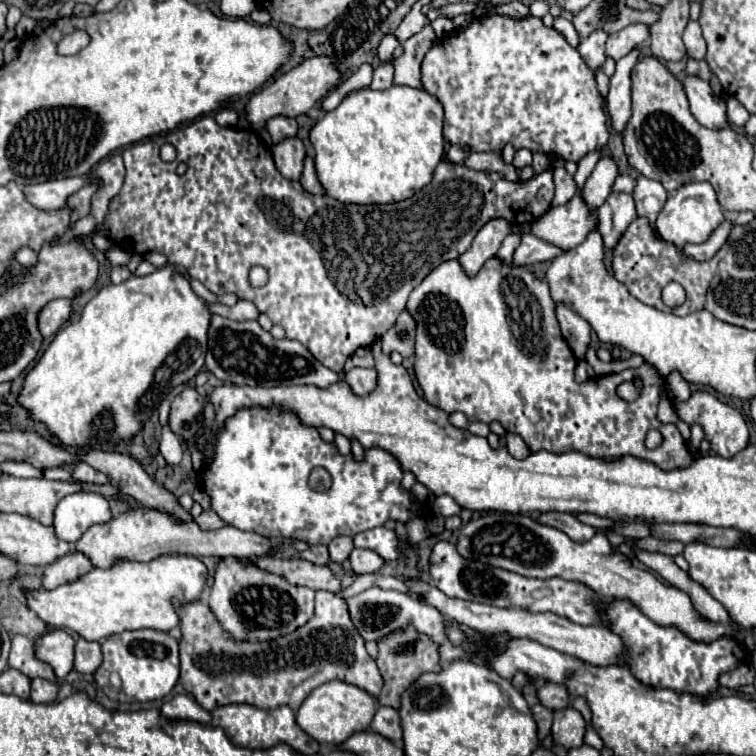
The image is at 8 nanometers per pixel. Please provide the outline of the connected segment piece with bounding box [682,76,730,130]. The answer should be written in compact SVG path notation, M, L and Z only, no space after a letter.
M686 76L682 82L690 102L690 112L702 126L710 130L722 130L730 126L726 114L726 102L712 92L708 82L696 76Z

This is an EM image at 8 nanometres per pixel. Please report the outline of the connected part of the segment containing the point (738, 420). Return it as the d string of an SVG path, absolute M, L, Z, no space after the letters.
M696 390L690 394L690 398L686 402L674 402L674 410L676 410L678 418L684 420L688 426L692 426L692 424L702 426L706 440L710 442L710 448L724 458L730 458L732 454L744 450L748 446L748 426L746 426L744 416L736 408L720 402L710 392Z

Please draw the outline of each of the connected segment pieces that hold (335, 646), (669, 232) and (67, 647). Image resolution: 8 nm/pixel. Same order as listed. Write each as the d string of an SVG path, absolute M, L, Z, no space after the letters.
M326 590L316 592L316 614L314 618L302 626L300 630L278 638L276 642L232 642L230 634L220 630L216 618L208 606L200 600L184 604L180 608L180 628L182 628L182 642L180 642L180 682L188 694L194 698L244 698L244 704L272 710L276 706L290 706L294 712L300 708L304 698L320 684L328 680L342 680L366 690L370 696L378 698L382 690L382 676L378 672L376 662L368 656L364 640L360 638L358 630L350 622L348 606L342 596L336 596Z
M690 182L678 188L676 194L666 200L656 220L656 228L666 242L672 242L676 246L702 244L722 224L722 220L724 220L724 214L712 186L708 186L708 182Z
M62 628L40 634L34 640L34 654L38 660L50 664L54 668L54 674L62 680L72 670L74 638Z

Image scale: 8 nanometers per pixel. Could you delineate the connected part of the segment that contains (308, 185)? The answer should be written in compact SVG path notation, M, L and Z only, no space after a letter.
M308 156L306 158L306 162L304 162L304 174L302 174L302 178L300 178L300 184L304 186L304 190L308 190L310 194L324 194L324 188L320 186L320 182L318 182L318 178L316 178L316 170L314 170L314 162L312 162L312 158Z

